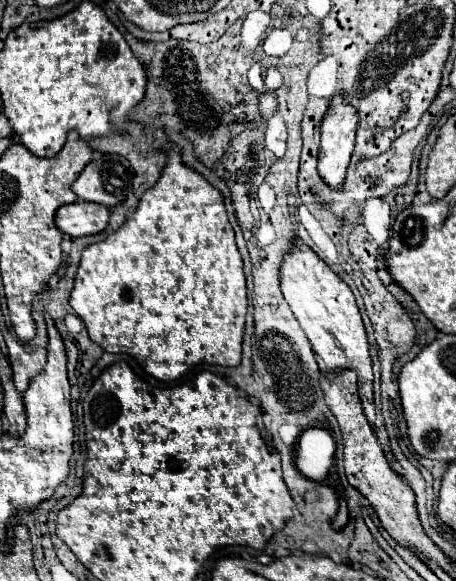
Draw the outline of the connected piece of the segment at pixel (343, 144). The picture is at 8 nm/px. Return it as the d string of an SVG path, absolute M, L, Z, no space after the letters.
M334 94L322 120L322 144L318 172L330 188L340 188L354 150L358 110L346 102L344 94Z

